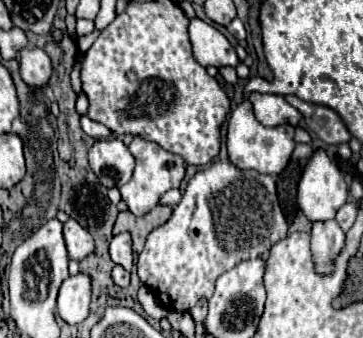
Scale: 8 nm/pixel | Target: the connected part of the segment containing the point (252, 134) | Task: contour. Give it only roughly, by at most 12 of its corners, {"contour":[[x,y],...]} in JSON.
{"contour":[[249,100],[229,118],[227,152],[241,170],[277,176],[295,128],[263,126]]}

